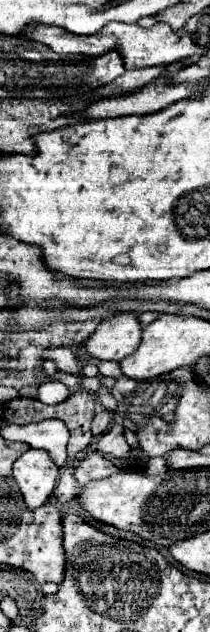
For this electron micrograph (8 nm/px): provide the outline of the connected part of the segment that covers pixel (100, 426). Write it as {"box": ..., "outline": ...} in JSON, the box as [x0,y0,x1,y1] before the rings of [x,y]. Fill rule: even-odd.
{"box":[91,410,115,436],"outline":[[[101,410],[101,412],[97,412],[97,414],[95,414],[95,418],[93,418],[93,424],[91,424],[93,434],[97,436],[97,434],[103,434],[105,430],[109,430],[107,426],[111,424],[113,416],[115,416],[115,414],[113,414],[111,410]]]}

